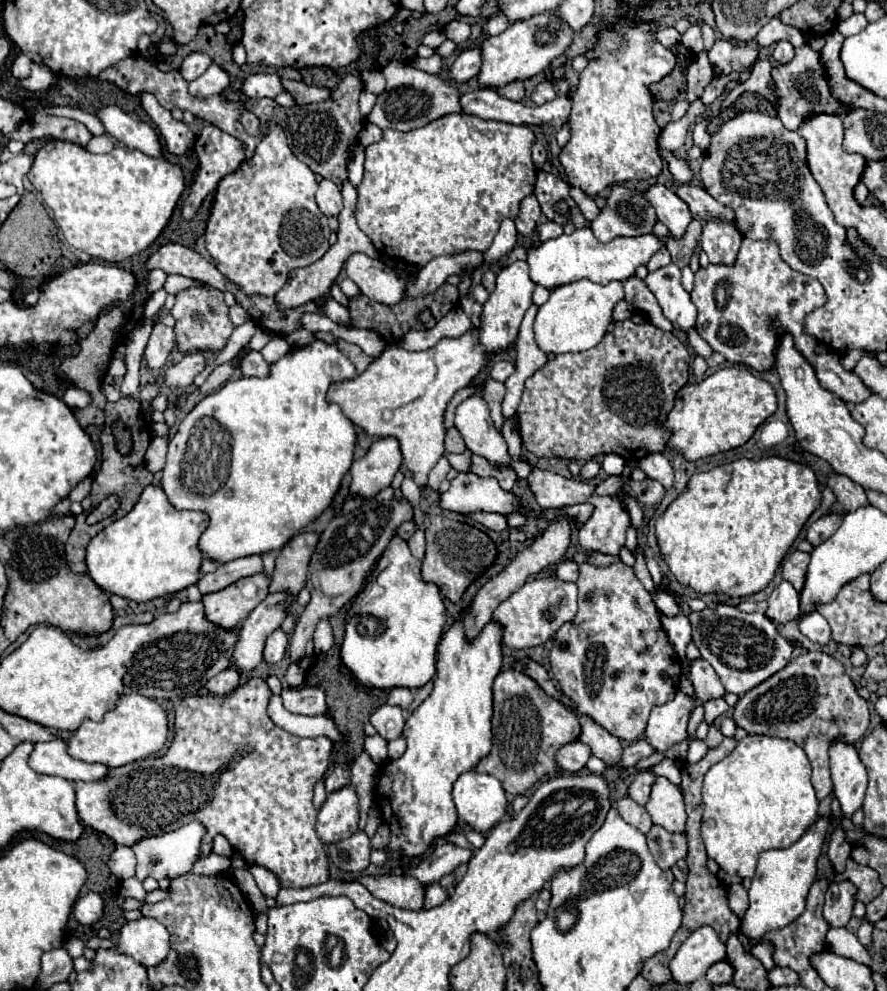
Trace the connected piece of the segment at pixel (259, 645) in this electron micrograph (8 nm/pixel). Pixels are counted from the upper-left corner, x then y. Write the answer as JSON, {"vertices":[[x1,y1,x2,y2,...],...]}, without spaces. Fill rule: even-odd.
{"vertices":[[285,592,269,594,243,622,239,628,239,640,235,644,235,654,231,656,231,666,247,676,261,660,267,636,277,630,287,614,291,596]]}

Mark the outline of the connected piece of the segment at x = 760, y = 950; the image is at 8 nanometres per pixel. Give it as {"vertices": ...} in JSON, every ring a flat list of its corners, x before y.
{"vertices":[[761,940,761,942,757,942,757,944,751,944,751,942,749,942,749,946,751,946,753,956,759,958,761,964,763,964,767,970,771,970,771,968,775,966,775,964,773,964,773,946,771,946,769,940]]}

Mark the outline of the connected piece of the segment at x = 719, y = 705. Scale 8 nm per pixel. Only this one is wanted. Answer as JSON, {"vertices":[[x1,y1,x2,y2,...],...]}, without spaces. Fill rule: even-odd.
{"vertices":[[717,698,717,700,707,702,707,704,705,704,705,722,711,724,715,718,719,718,721,714,725,714,727,708,729,708,729,706,727,706,725,698]]}

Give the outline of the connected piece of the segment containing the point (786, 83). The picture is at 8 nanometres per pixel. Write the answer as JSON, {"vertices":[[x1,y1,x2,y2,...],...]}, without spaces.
{"vertices":[[801,46,795,52,795,58,789,64,783,64,779,68,773,68,773,80,775,80,775,94,779,98,779,118,787,130,797,130,801,120,819,114,819,112,829,112,829,114,839,114,843,106,833,100,827,80,825,80,825,68,819,62,819,52,815,52,811,46]]}

